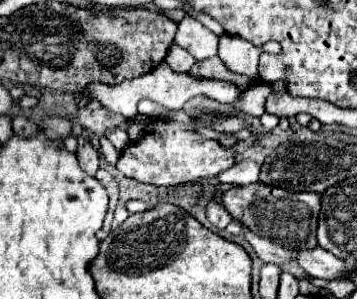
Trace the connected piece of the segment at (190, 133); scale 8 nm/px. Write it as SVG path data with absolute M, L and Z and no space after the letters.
M201 109L201 113L189 125L167 121L167 119L155 119L145 129L145 135L139 141L133 141L121 151L115 167L125 177L131 177L141 183L153 183L153 185L181 185L187 181L215 177L217 173L235 165L235 151L219 145L213 139L205 139L203 135L197 133L197 129L203 127L205 121L215 123L225 119L229 119L229 115L223 115L215 109Z

